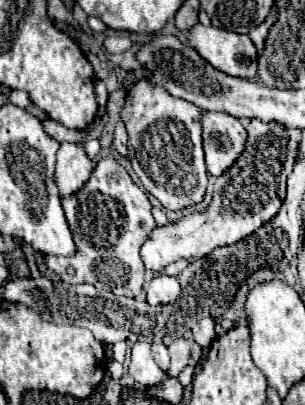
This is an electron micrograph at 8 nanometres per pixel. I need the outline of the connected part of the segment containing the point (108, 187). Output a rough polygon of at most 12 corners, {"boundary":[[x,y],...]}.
{"boundary":[[109,154],[61,198],[77,252],[43,256],[67,284],[141,294],[157,224]]}

